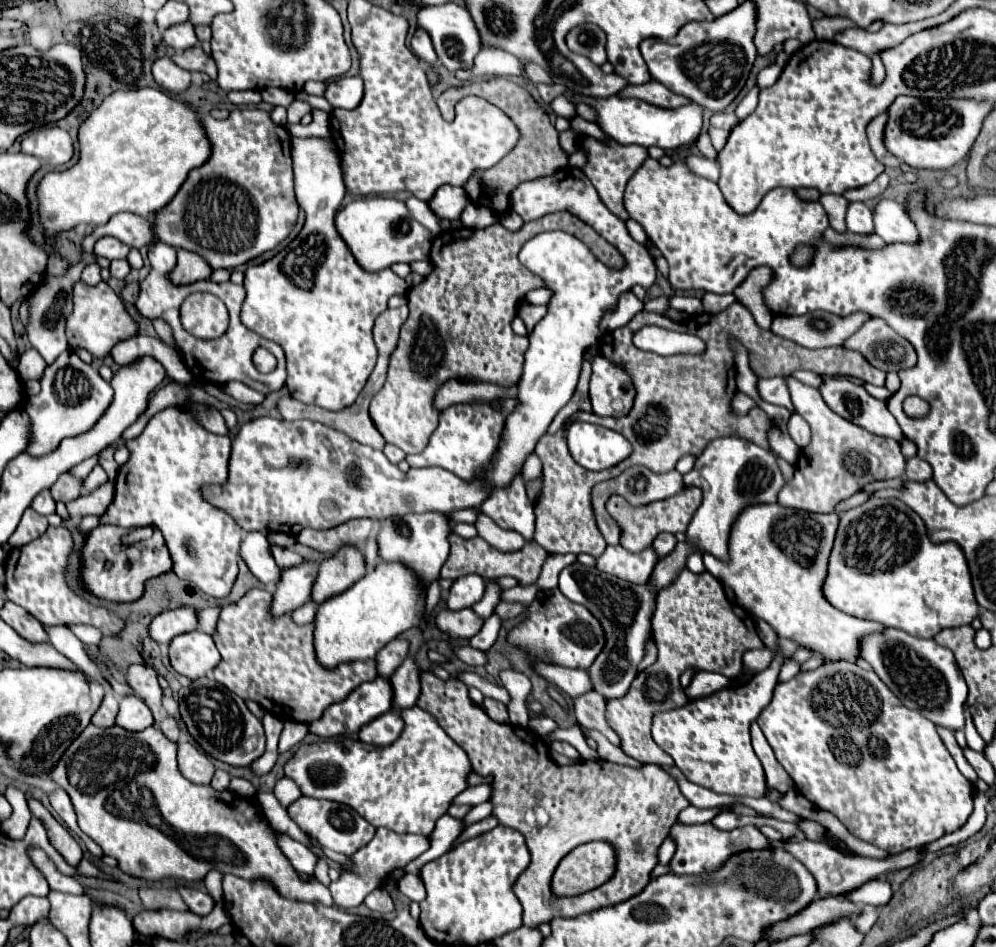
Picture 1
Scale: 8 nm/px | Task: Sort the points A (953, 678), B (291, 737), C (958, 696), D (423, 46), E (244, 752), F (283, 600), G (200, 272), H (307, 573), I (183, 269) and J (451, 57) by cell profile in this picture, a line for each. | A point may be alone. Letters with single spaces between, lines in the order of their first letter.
A C
B
D
E
F H
G I
J

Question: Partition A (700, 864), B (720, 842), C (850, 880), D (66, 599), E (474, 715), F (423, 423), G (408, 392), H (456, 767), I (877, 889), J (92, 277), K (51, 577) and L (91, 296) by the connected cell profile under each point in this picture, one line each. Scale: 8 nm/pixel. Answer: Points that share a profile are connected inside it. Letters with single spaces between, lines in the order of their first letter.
A B
C
D K
E
F G
H
I
J
L

